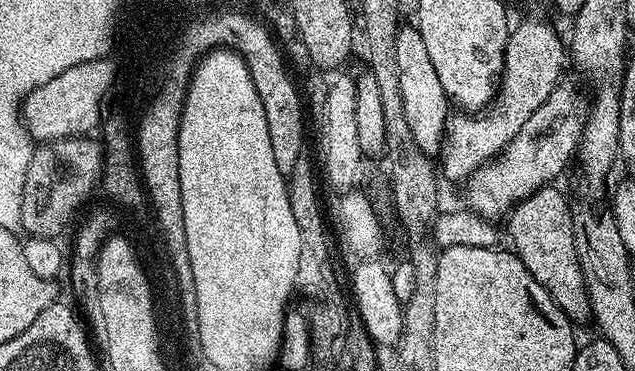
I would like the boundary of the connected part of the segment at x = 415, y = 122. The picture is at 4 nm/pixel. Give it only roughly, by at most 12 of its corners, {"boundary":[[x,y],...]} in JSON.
{"boundary":[[418,28],[395,35],[413,139],[438,157],[453,108]]}

